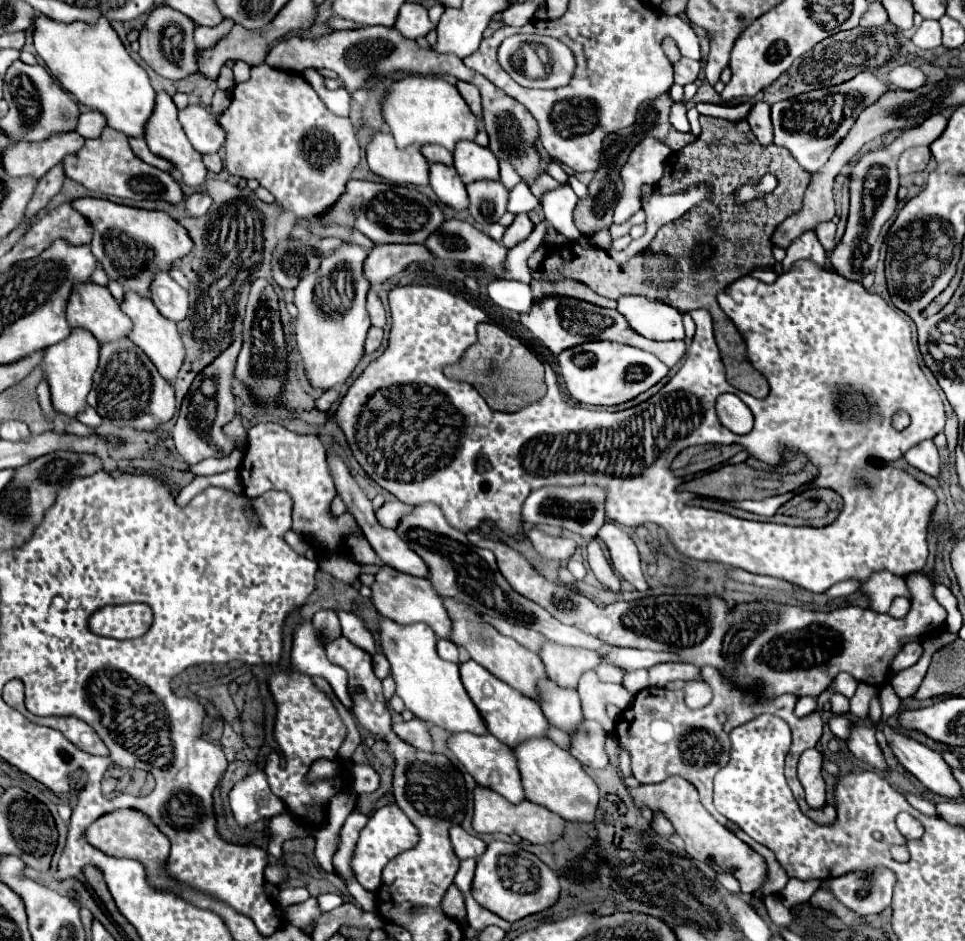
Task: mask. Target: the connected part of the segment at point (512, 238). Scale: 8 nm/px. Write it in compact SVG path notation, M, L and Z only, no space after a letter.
M518 213L518 215L514 217L512 225L506 229L506 233L504 233L504 237L502 237L502 245L506 245L508 249L514 247L516 243L524 241L524 239L532 233L532 229L534 229L534 223L530 221L530 217L528 217L526 213Z

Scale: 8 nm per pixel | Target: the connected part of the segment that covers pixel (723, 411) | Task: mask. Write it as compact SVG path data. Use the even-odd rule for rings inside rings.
M732 393L718 397L716 415L718 415L720 423L736 435L746 435L752 431L752 425L754 425L752 411Z

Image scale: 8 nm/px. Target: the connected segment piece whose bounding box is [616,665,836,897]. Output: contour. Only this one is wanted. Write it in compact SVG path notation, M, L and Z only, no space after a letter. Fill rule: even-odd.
M706 665L702 669L702 675L706 677L706 683L712 687L714 691L714 699L710 705L706 705L704 709L692 711L686 707L684 703L684 693L682 691L672 691L672 689L658 689L658 687L648 687L642 689L636 695L636 701L630 709L626 709L622 713L622 717L616 723L616 733L622 741L622 745L630 751L632 757L632 775L640 781L640 783L660 783L672 775L680 775L686 781L690 781L698 793L700 793L700 801L702 805L722 823L726 825L730 831L734 831L738 838L744 843L748 843L754 851L758 851L766 865L768 865L768 873L766 879L762 883L762 887L756 891L756 897L764 897L764 895L772 895L772 893L780 893L788 881L788 875L784 873L784 869L780 867L780 863L776 861L774 853L752 841L752 837L748 837L740 827L736 827L734 823L730 823L724 815L720 815L714 809L712 803L712 779L714 775L728 763L728 753L730 753L730 741L728 741L728 733L738 727L748 723L750 719L754 719L760 713L774 713L778 717L782 717L784 721L788 721L790 729L792 729L792 745L790 745L790 753L786 757L786 781L796 797L796 801L800 803L800 809L806 817L814 819L820 825L828 825L836 819L836 809L834 805L824 805L820 809L812 809L806 805L804 801L804 787L800 785L798 777L796 777L796 765L800 755L810 749L816 747L816 743L820 741L822 735L822 719L818 713L810 713L806 717L796 717L794 715L794 707L798 697L792 697L790 693L780 695L780 697L768 697L768 701L764 701L764 697L756 697L750 693L744 693L742 689L736 689L736 685L728 685L728 681L724 681L724 677L720 677L720 673L716 673L716 669L712 669L710 665ZM686 735L686 749L682 749L682 739Z

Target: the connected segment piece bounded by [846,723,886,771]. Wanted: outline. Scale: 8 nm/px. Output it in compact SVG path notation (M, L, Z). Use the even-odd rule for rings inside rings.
M850 725L850 737L846 739L848 749L864 763L870 763L872 767L884 771L886 769L886 761L884 755L874 739L874 729L872 727L860 727L860 725Z

